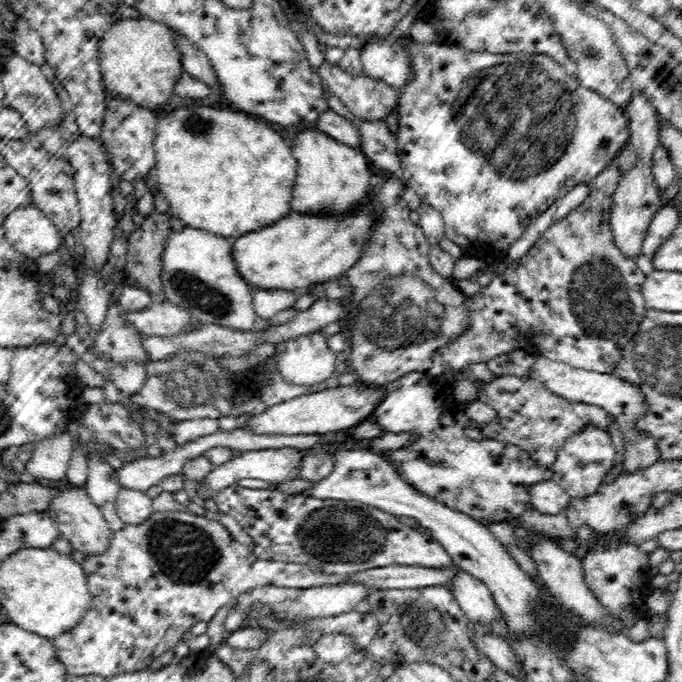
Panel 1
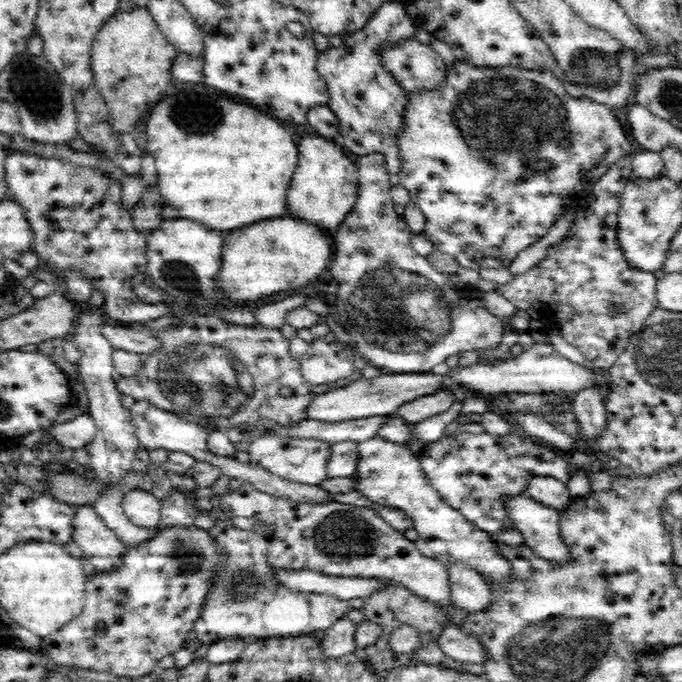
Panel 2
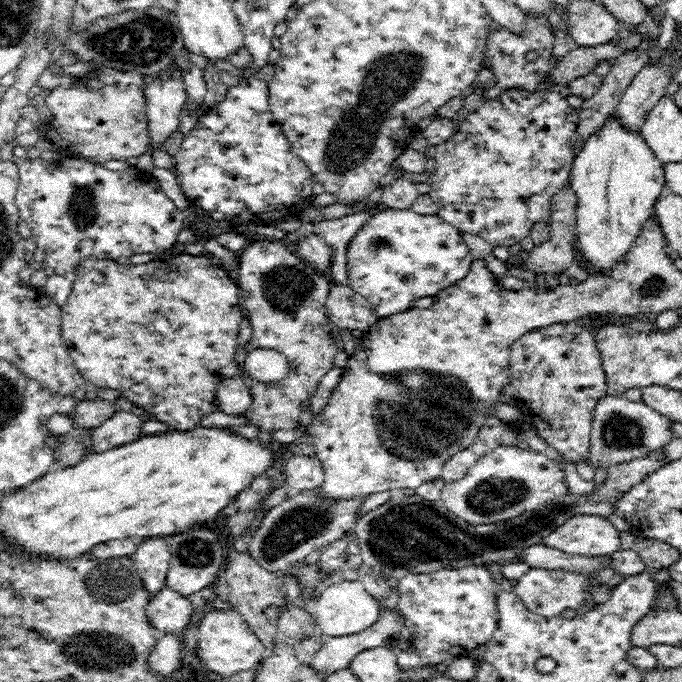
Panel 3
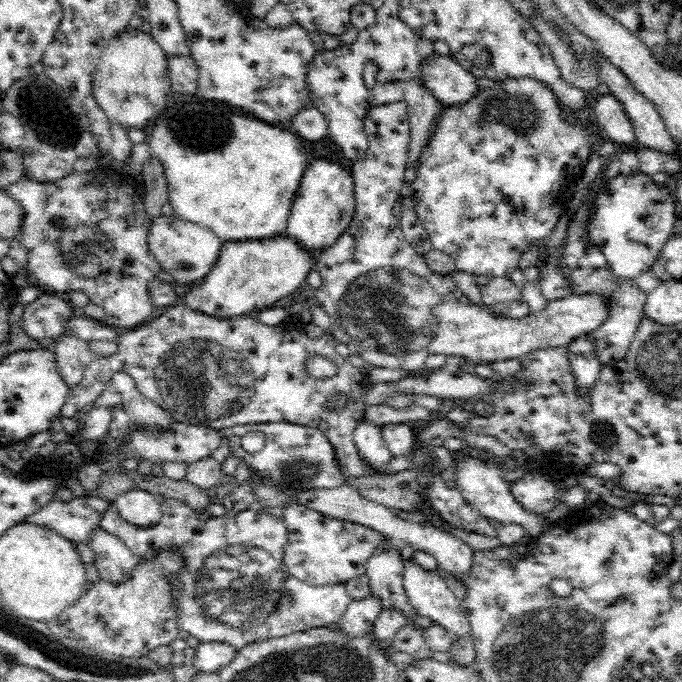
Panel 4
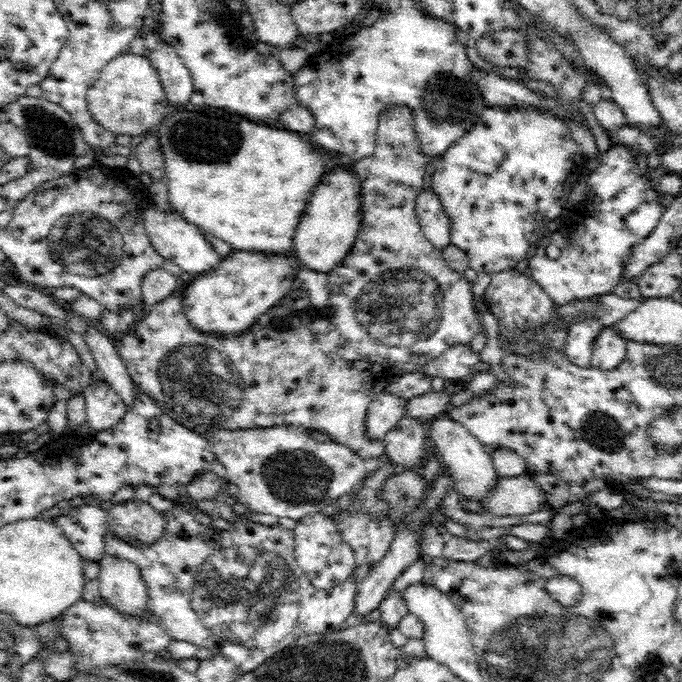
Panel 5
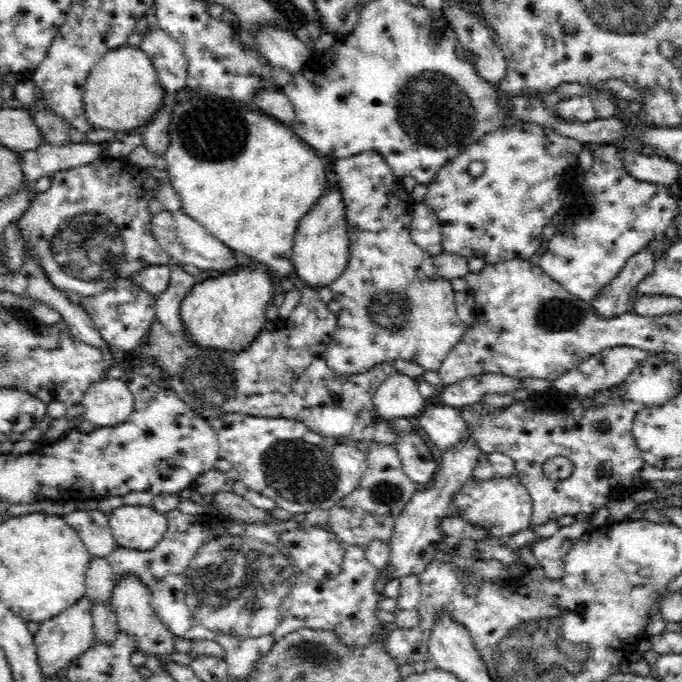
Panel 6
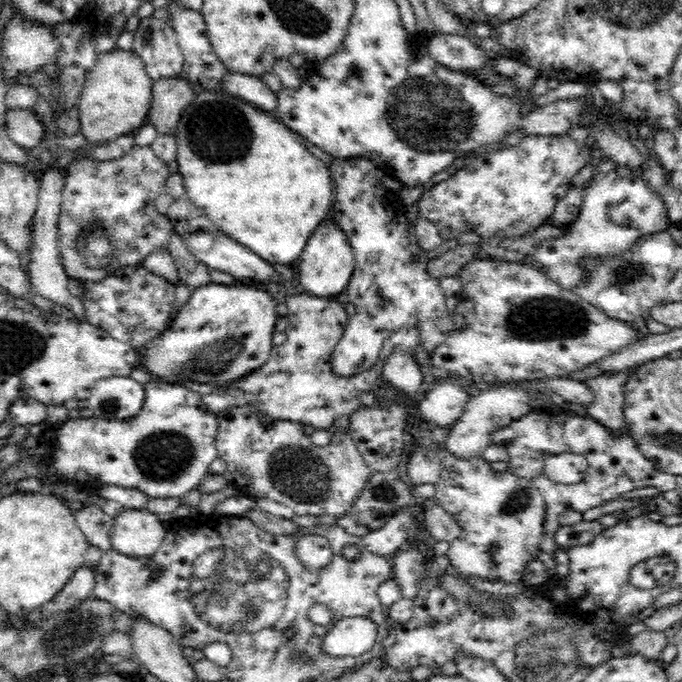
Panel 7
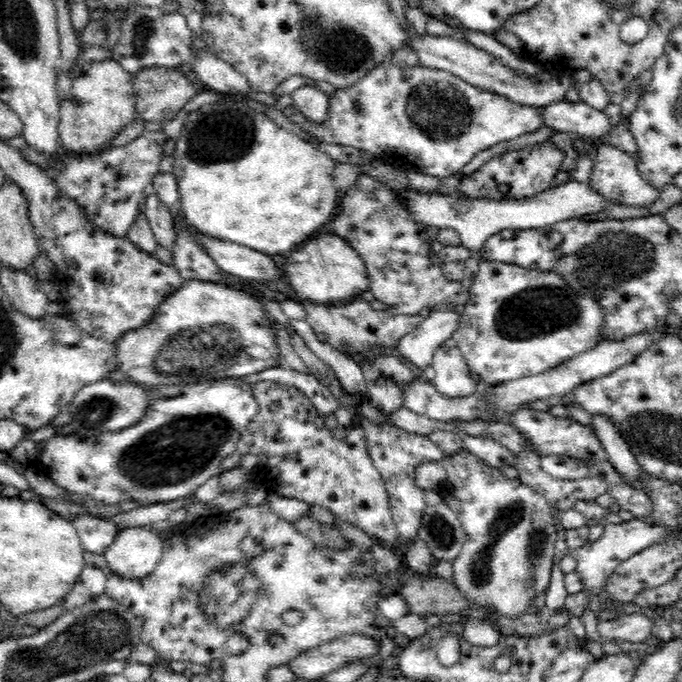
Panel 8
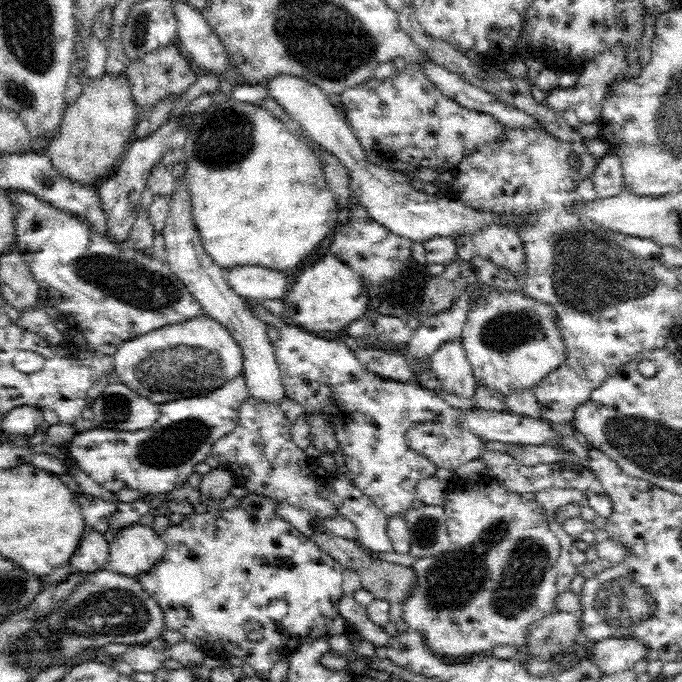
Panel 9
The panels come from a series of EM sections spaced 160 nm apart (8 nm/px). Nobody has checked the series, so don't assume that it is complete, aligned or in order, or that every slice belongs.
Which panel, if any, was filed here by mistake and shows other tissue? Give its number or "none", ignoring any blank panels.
3

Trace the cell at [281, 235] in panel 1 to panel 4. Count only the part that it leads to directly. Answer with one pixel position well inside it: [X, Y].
[251, 275]

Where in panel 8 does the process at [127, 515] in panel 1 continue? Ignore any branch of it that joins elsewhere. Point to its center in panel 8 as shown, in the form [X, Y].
[136, 553]

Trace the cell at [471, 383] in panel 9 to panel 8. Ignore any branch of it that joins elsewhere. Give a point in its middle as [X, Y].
[451, 379]

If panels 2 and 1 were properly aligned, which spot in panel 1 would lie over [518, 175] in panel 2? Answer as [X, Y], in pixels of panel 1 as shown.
[517, 169]

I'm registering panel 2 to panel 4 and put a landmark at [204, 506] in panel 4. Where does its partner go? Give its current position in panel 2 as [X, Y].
[207, 511]

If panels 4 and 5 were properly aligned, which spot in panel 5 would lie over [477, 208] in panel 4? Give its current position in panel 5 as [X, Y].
[486, 203]

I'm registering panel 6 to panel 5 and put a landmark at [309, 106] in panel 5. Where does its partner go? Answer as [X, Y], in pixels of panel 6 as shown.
[305, 106]

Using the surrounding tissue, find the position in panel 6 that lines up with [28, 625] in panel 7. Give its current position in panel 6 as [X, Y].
[37, 629]

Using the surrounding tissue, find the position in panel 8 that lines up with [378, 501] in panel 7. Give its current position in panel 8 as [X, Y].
[388, 503]

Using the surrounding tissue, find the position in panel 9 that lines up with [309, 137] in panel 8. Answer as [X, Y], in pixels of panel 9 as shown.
[303, 135]

